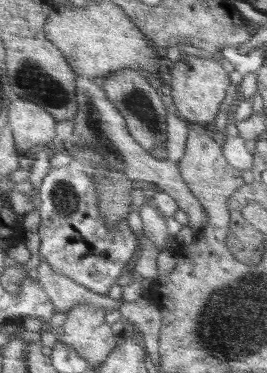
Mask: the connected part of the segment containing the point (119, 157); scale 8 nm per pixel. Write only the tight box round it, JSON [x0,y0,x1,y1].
[68,76,208,235]

